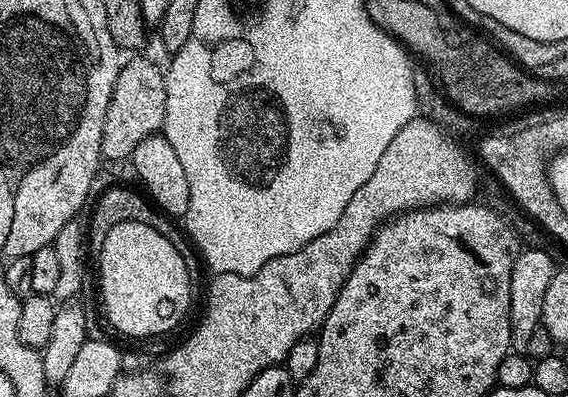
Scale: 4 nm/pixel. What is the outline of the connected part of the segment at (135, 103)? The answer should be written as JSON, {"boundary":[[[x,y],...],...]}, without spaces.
{"boundary":[[[134,55],[130,62],[118,71],[116,87],[112,87],[112,99],[108,103],[108,115],[102,132],[102,155],[107,162],[122,161],[131,156],[134,148],[145,137],[153,137],[162,129],[166,114],[166,74],[163,66],[146,57]]]}

